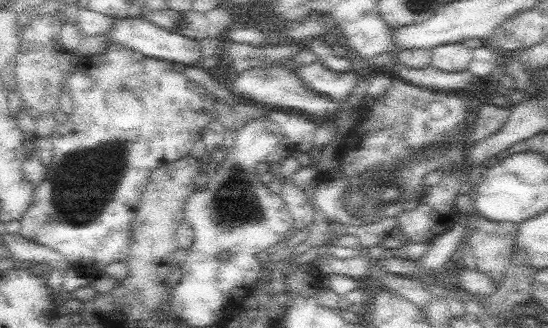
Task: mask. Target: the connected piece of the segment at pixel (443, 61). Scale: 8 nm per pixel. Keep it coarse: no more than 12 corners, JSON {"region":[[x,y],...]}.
{"region":[[465,42],[435,47],[431,63],[442,71],[466,71],[473,49]]}

